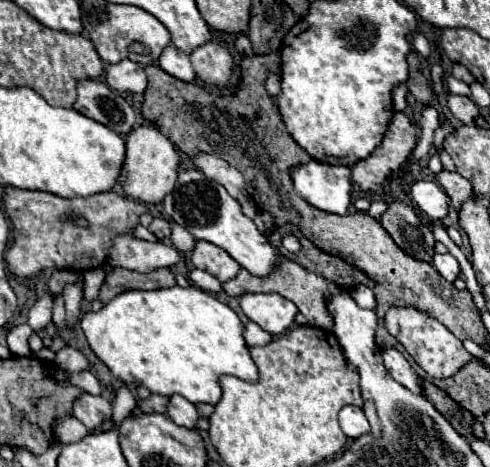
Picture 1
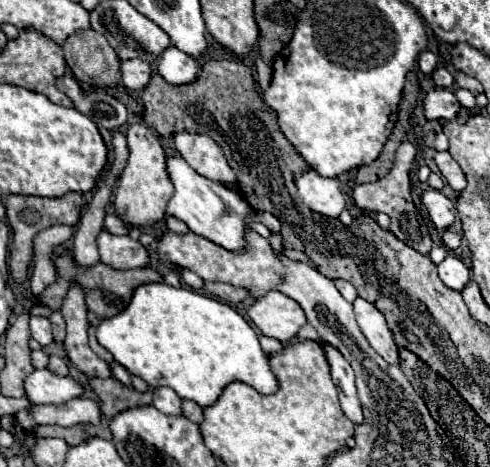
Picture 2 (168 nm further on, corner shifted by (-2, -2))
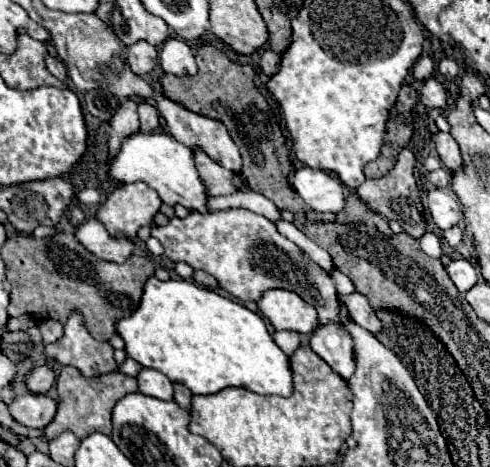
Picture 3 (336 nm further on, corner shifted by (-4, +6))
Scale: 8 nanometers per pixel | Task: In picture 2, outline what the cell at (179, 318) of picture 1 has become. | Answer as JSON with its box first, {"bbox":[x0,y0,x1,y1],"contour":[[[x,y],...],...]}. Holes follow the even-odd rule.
{"bbox":[97,282,279,408],"contour":[[[161,282],[139,286],[127,310],[103,320],[97,326],[97,340],[115,356],[121,366],[129,370],[129,374],[141,376],[151,388],[169,386],[179,398],[193,400],[203,408],[211,406],[231,382],[245,382],[259,394],[275,394],[279,390],[277,378],[269,366],[269,358],[261,350],[257,332],[251,328],[251,324],[245,322],[245,318],[229,304],[189,288],[173,288]]]}

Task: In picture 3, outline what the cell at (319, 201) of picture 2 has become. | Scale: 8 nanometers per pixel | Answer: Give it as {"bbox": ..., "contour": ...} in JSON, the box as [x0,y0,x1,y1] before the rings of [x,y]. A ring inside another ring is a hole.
{"bbox":[293,166,345,212],"contour":[[[303,166],[293,176],[295,192],[315,210],[315,212],[341,212],[345,206],[343,182],[323,170]]]}

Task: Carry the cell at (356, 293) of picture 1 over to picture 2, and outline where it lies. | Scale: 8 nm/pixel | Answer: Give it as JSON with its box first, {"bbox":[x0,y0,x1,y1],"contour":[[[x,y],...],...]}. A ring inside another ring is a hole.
{"bbox":[353,298,399,366],"contour":[[[357,298],[353,302],[353,310],[355,310],[355,316],[357,316],[357,324],[359,324],[363,336],[369,340],[371,348],[385,362],[397,366],[399,364],[399,350],[397,350],[397,344],[393,342],[391,330],[387,328],[383,314],[363,298]]]}

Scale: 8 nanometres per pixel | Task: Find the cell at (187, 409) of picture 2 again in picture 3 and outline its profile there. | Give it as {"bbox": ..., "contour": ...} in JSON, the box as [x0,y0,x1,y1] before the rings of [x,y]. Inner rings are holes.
{"bbox":[175,384,191,410],"contour":[[[175,384],[175,402],[181,406],[181,408],[185,408],[185,410],[191,410],[191,390],[187,388],[187,386],[183,386],[183,384]]]}

